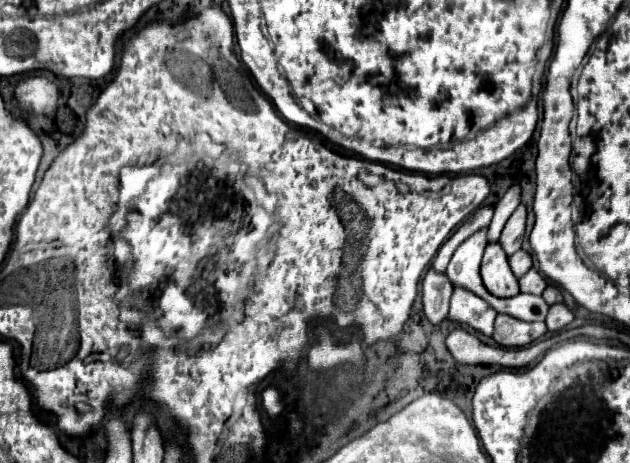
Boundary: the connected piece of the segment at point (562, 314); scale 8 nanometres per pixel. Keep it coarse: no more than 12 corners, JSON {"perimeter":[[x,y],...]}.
{"perimeter":[[564,304],[550,306],[546,326],[550,332],[562,330],[574,320]]}

